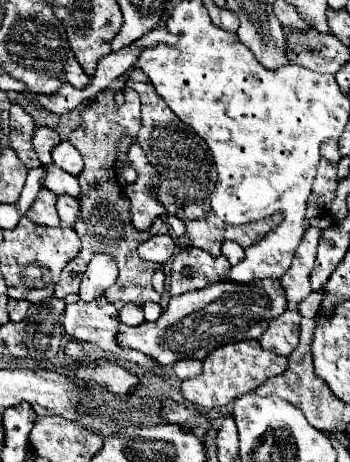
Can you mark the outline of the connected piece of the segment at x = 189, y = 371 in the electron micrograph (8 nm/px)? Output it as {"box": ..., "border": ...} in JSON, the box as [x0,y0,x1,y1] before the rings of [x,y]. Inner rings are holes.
{"box":[172,360,202,380],"border":[[[182,360],[182,362],[176,362],[172,368],[180,380],[190,380],[202,372],[202,366],[198,360]]]}

